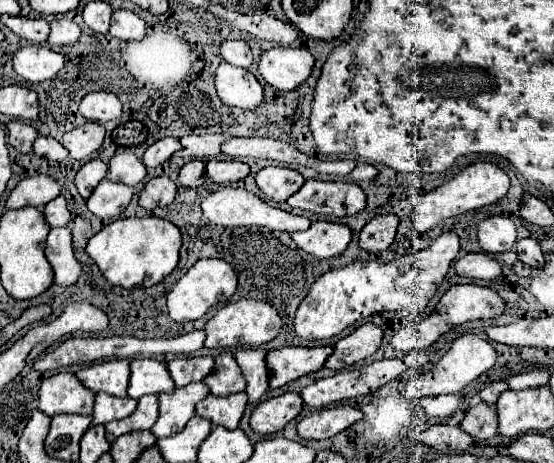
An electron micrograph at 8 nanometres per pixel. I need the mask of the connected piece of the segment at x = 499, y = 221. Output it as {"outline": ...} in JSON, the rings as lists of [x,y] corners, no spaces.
{"outline":[[[493,216],[493,218],[487,218],[479,224],[477,236],[479,236],[479,246],[485,252],[495,254],[495,252],[511,250],[517,232],[515,232],[515,226],[509,218]]]}

